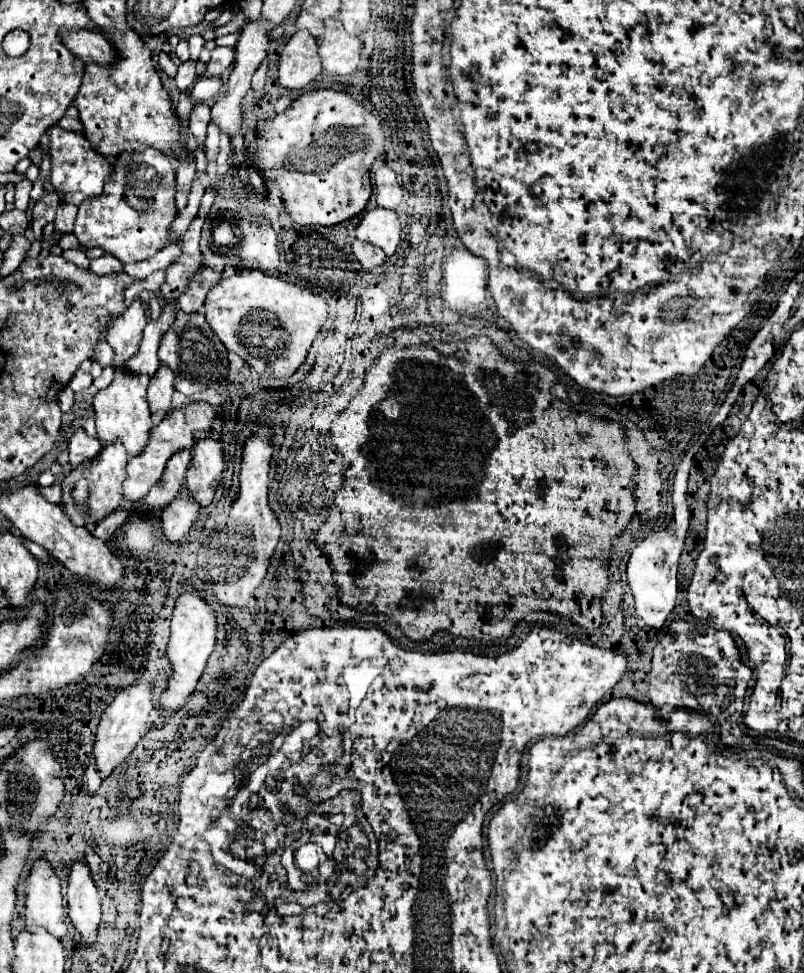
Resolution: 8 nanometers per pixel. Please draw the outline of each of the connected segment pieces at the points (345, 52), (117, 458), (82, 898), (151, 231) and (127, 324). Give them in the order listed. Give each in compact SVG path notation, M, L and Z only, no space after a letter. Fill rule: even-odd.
M326 19L326 35L320 41L320 57L324 71L332 75L352 75L360 63L362 41L344 31L338 19Z
M110 443L104 445L104 449L88 463L82 463L80 467L76 467L66 481L62 483L62 509L64 513L70 517L70 521L74 525L96 525L98 521L104 519L104 515L108 515L110 511L114 511L116 507L120 507L124 493L122 493L122 483L126 479L126 461L128 461L128 453L124 449L122 443ZM86 479L88 481L88 499L86 499L86 509L76 509L74 501L70 501L72 497L72 489L76 485L76 481Z
M86 863L72 865L68 875L68 915L80 933L82 947L94 947L100 923L100 897Z
M152 147L144 153L122 153L114 163L114 171L108 177L102 195L84 201L78 209L72 233L78 237L80 245L100 247L122 263L150 259L160 249L182 243L182 235L172 237L170 233L178 213L174 195L176 177L168 157L162 157L162 153Z
M138 299L132 303L130 309L122 313L122 317L112 321L108 343L114 349L114 365L126 365L128 359L138 351L144 325L146 317Z

